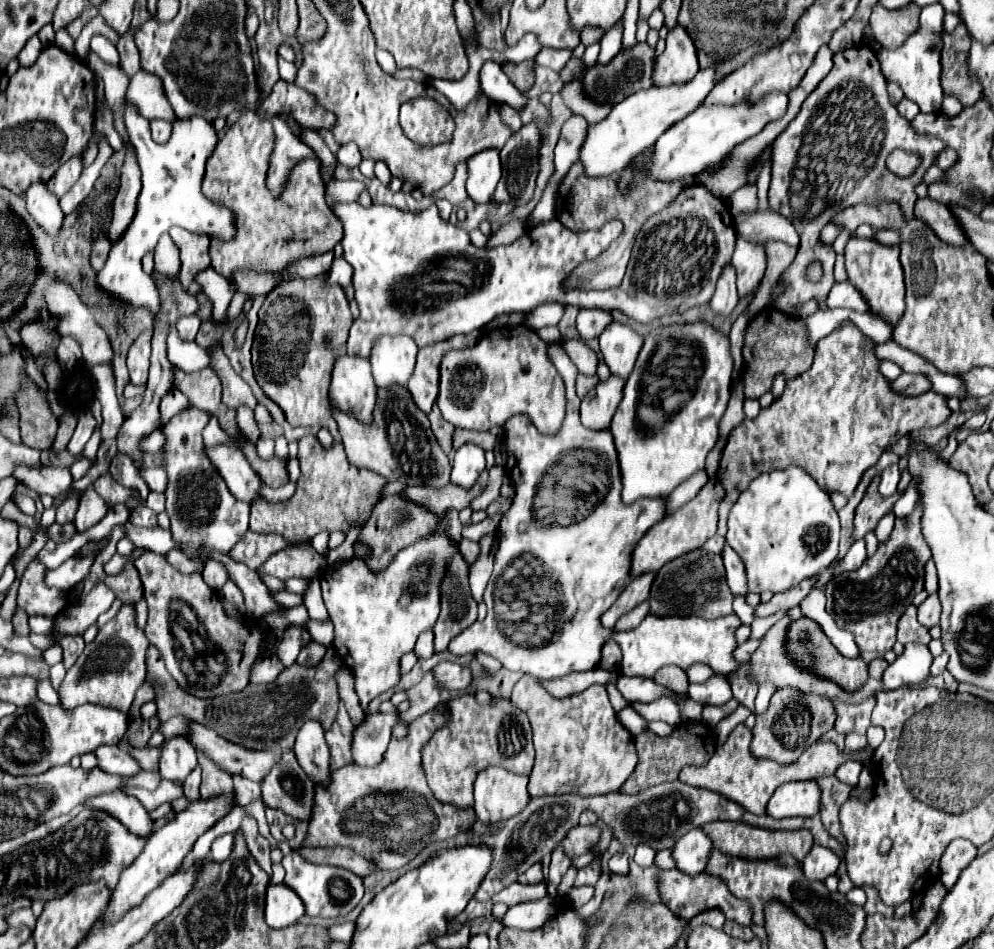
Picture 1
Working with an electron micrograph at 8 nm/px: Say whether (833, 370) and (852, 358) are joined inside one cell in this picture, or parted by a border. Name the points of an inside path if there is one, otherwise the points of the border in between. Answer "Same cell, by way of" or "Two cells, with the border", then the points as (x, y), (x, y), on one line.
Same cell, by way of (842, 364)

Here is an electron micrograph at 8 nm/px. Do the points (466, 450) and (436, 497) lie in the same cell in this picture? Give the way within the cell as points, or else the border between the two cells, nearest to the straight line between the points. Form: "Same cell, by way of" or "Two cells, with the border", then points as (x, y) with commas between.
Two cells, with the border (450, 482), (457, 486), (461, 486), (461, 488), (469, 490), (475, 486), (478, 479), (480, 478), (479, 476), (486, 469)

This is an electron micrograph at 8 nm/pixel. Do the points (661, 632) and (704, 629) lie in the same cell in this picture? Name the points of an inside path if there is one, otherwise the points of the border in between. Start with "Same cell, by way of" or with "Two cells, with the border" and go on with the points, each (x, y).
Same cell, by way of (683, 629)

